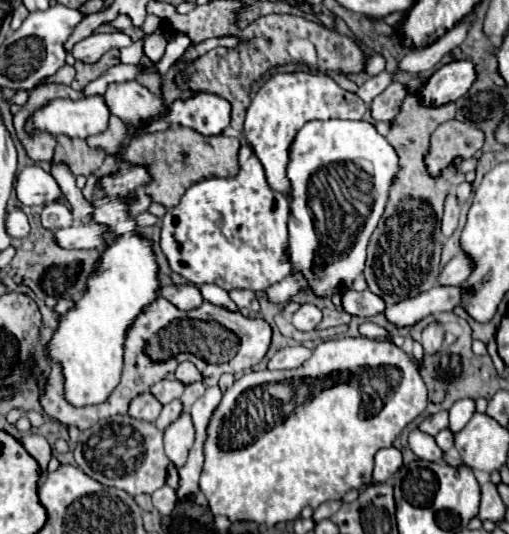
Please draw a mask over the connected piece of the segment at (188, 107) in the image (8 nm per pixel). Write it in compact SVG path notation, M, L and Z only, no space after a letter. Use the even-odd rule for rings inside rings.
M199 91L189 99L173 101L167 119L141 125L139 129L135 129L135 137L155 133L171 125L185 125L199 131L201 135L221 135L223 129L229 127L229 121L231 121L231 105L215 93Z

